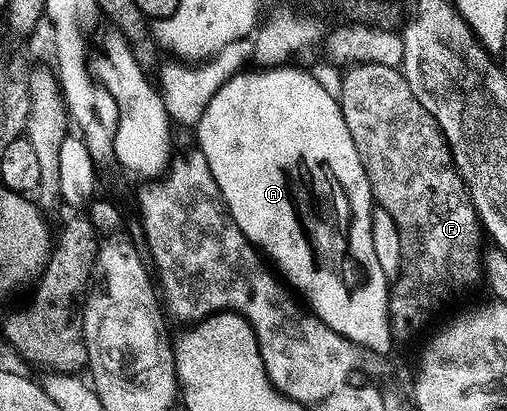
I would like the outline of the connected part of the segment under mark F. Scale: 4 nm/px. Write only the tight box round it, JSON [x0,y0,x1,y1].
[337,64,483,337]

